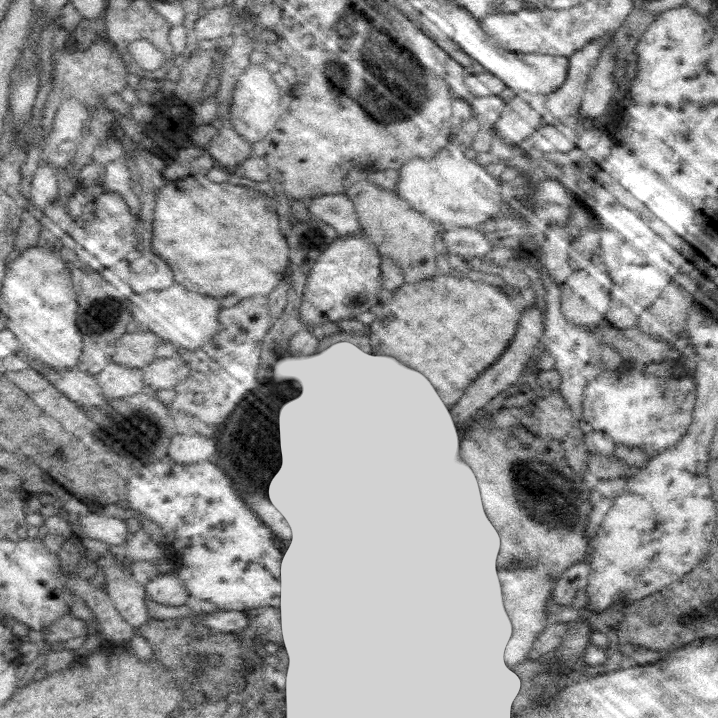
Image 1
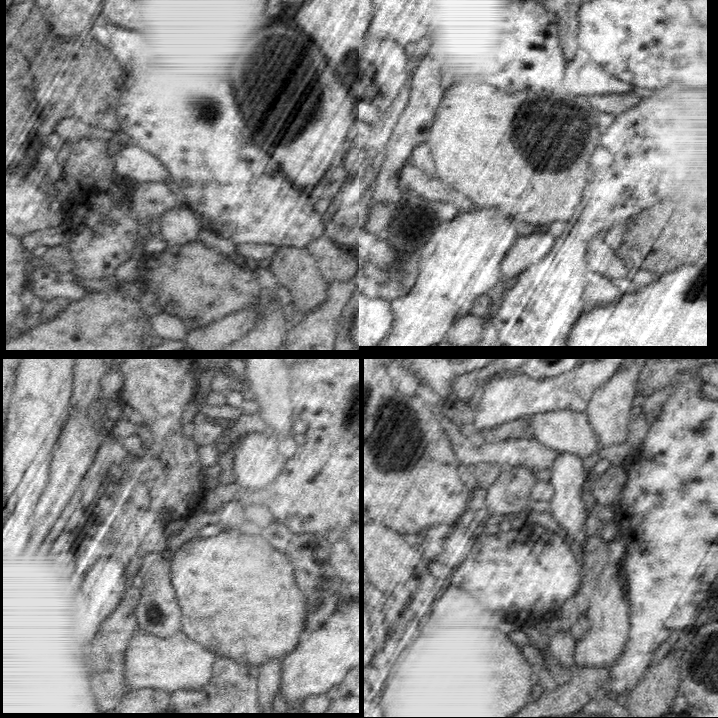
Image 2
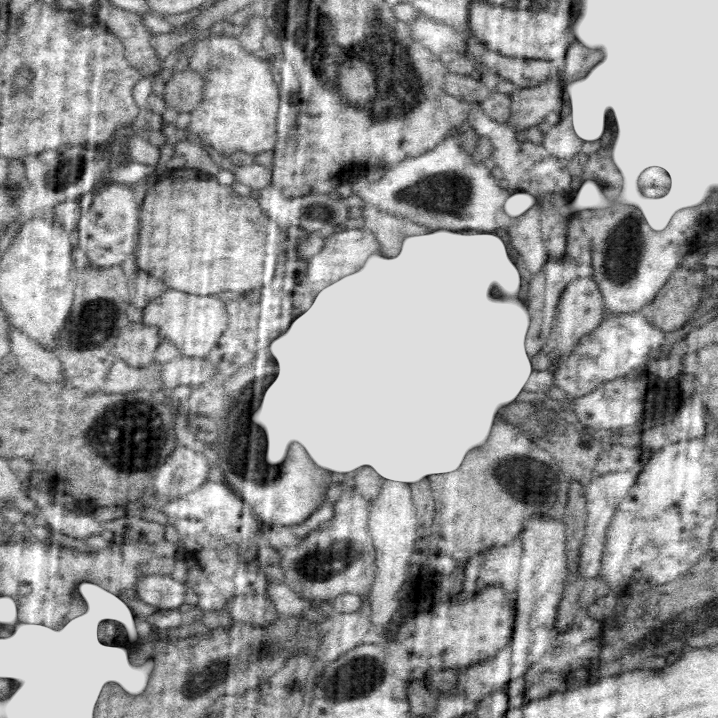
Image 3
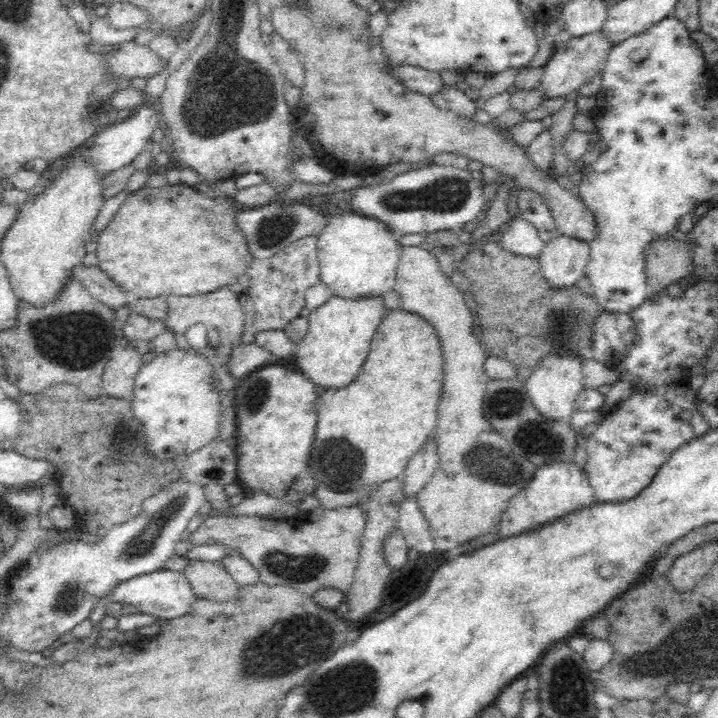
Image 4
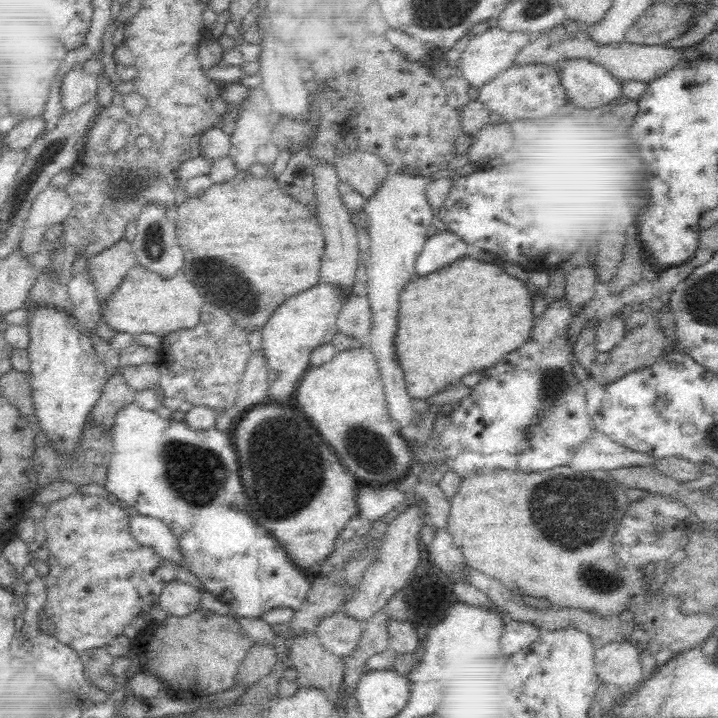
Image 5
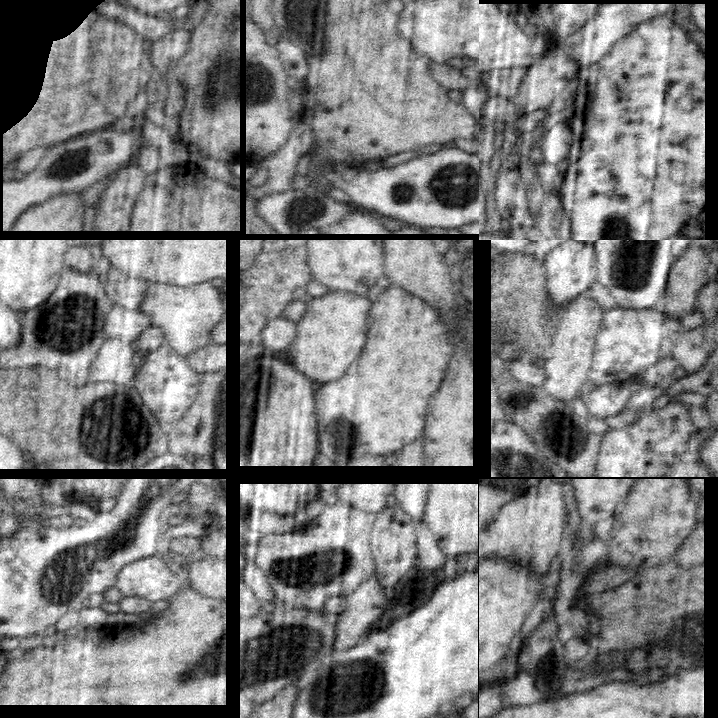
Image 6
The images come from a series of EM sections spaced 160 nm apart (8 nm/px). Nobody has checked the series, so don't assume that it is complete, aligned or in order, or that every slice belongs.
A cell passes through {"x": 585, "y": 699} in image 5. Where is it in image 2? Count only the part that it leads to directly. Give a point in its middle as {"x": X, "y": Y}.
{"x": 646, "y": 153}

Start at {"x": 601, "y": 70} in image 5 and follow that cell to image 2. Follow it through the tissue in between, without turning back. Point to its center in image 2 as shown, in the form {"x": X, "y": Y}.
{"x": 567, "y": 431}

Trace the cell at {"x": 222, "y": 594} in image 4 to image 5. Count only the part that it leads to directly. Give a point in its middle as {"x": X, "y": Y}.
{"x": 317, "y": 669}

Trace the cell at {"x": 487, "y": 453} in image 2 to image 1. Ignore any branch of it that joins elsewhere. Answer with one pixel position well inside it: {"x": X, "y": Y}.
{"x": 449, "y": 190}

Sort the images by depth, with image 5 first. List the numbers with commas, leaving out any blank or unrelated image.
5, 2, 1, 3, 6, 4

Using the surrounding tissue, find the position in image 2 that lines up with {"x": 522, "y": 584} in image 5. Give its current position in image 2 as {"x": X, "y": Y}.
{"x": 511, "y": 211}

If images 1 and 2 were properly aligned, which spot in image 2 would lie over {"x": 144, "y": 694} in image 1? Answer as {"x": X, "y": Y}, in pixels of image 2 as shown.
{"x": 149, "y": 326}

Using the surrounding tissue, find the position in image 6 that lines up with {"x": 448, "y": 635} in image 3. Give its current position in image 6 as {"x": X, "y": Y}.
{"x": 447, "y": 639}

